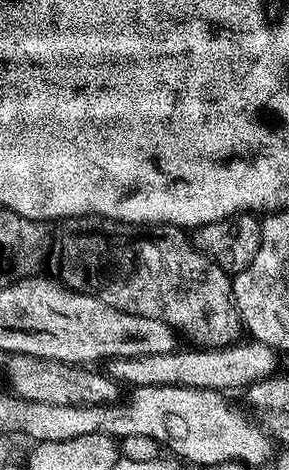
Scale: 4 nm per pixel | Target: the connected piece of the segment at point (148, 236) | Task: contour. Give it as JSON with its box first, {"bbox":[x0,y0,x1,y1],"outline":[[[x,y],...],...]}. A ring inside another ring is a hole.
{"bbox":[60,217,244,349],"outline":[[[71,217],[65,222],[66,230],[62,233],[62,274],[60,280],[69,289],[92,295],[100,299],[100,303],[108,303],[108,307],[116,307],[116,311],[128,311],[128,315],[144,315],[144,319],[160,319],[175,334],[187,337],[191,346],[200,349],[223,349],[233,345],[243,336],[244,326],[238,308],[234,306],[234,283],[231,274],[225,273],[208,255],[204,255],[194,246],[193,240],[184,234],[181,225],[126,225],[122,221],[109,221],[107,217]]]}

